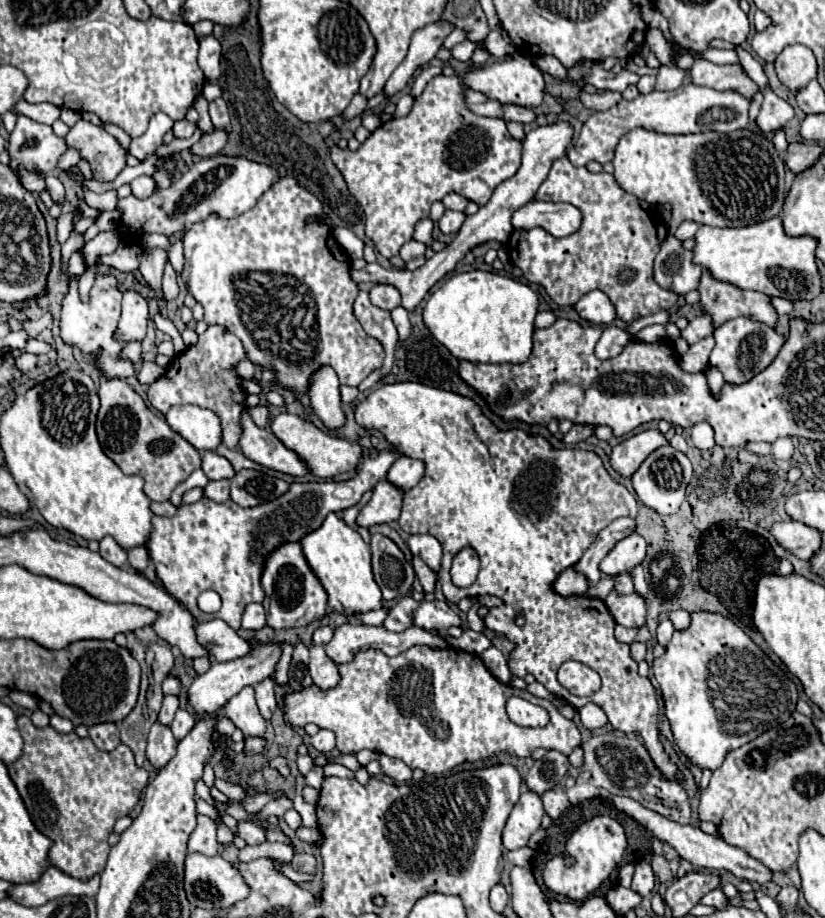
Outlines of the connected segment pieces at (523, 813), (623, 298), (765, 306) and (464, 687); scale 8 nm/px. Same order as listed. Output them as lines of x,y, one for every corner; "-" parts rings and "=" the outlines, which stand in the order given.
524,790
520,794
520,800
514,804
512,814
506,822
502,844
506,850
516,850
528,844
530,836
540,828
544,818
542,800
532,790
=
560,158
552,164
536,198
574,204
584,214
580,230
572,236
554,240
544,228
530,228
514,230
506,242
510,262
524,272
528,282
544,286
552,302
574,306
580,296
598,288
616,306
616,318
626,324
676,304
678,296
660,288
652,278
652,262
662,244
660,222
650,218
648,212
640,208
638,198
626,194
612,174
592,174
586,168
572,166
568,158
=
708,270
702,274
698,292
702,312
712,318
714,328
738,316
748,316
774,328
778,324
778,314
770,304
770,296
752,290
740,290
728,282
718,282
=
412,646
406,652
390,658
384,652
370,648
354,654
354,658
348,664
342,664
340,678
340,684
332,690
320,690
318,686
310,686
306,690
288,692
284,698
284,716
286,722
294,728
304,728
308,722
314,722
320,728
332,730
336,734
338,750
342,754
356,754
368,748
392,758
400,758
412,770
420,768
426,774
442,774
464,762
492,758
498,752
526,758
536,748
552,748
570,756
570,752
582,744
582,736
576,724
564,718
550,700
536,698
528,690
518,690
518,696
546,708
550,714
550,722
544,728
516,726
506,714
506,700
516,694
516,688
496,680
488,672
480,656
464,650

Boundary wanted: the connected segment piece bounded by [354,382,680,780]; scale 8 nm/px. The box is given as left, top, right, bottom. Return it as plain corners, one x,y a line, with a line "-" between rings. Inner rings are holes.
418,382
380,384
362,402
358,402
354,410
354,418
358,426
366,430
382,432
386,440
402,456
418,458
424,462
422,480
418,482
418,486
414,486
414,490
408,490
404,494
398,526
406,534
430,534
442,544
444,558
442,558
442,570
438,572
438,578
448,602
458,604
462,598
466,596
476,598
478,594
494,594
504,600
502,610
488,612
484,622
490,630
494,630
496,634
504,634
508,640
516,644
516,648
508,656
508,668
514,676
524,678
526,674
532,674
540,684
546,686
546,690
566,698
574,710
580,710
588,702
594,702
606,712
612,728
622,730
626,734
638,732
644,738
644,744
654,764
662,770
664,778
678,780
680,774
676,766
670,762
668,754
664,752
662,742
658,740
658,702
656,702
654,686
648,678
642,678
638,674
638,664
630,658
628,644
620,644
614,638
616,622
608,612
606,604
596,598
580,598
580,596
564,598
552,590
552,584
558,578
558,574
580,560
580,556
592,544
594,536
600,530
604,530
616,518
636,516
636,498
622,484
610,478
602,460
594,452
572,450
572,448
554,450
550,442
544,440
542,436
528,436
522,430
516,430
516,452
510,450
506,452
506,458
494,458
488,452
486,444
480,442
472,424
466,418
466,412
472,406
474,402
464,396
458,396
454,392
446,392
440,388
424,386
-
526,504
538,504
542,506
542,510
518,508
-
464,546
472,546
478,552
482,560
482,568
476,578
476,584
468,588
458,588
450,580
450,564
454,554
-
518,612
524,612
526,616
526,624
522,628
514,624
514,618
-
568,660
578,660
594,668
602,678
602,688
588,698
580,698
570,692
564,692
564,686
560,686
560,682
556,680
556,672

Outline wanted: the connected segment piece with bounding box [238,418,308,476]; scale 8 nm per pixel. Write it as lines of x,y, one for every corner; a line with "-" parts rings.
242,418
242,438
238,446
246,458
270,470
290,476
308,474
308,466
292,450
282,446
282,442
270,430
254,426
250,418

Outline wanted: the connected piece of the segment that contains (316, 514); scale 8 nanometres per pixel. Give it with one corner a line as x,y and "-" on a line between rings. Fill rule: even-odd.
390,446
390,450
380,452
376,458
364,458
356,476
350,480
290,484
286,494
254,508
242,508
232,500
216,504
210,498
202,498
194,504
180,506
172,518
154,516
148,552
162,588
178,598
198,622
222,618
238,630
244,608
250,602
264,600
260,578
262,566
266,566
266,554
282,546
282,542
300,542
306,534
310,534
310,530
318,530
318,526
322,526
326,514
356,506
364,492
372,490
378,480
386,478
386,472
398,456
400,454
-
204,590
220,594
222,608
218,612
206,614
198,608
196,598

